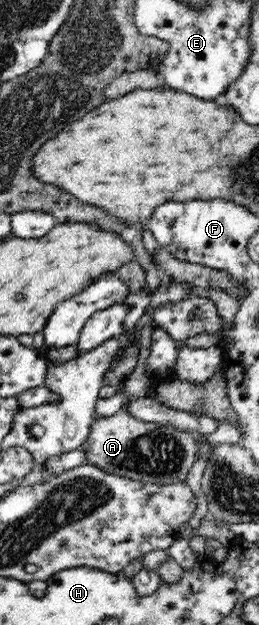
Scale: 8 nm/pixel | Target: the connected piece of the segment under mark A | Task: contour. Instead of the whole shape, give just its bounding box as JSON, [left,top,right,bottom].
[81,406,196,486]

